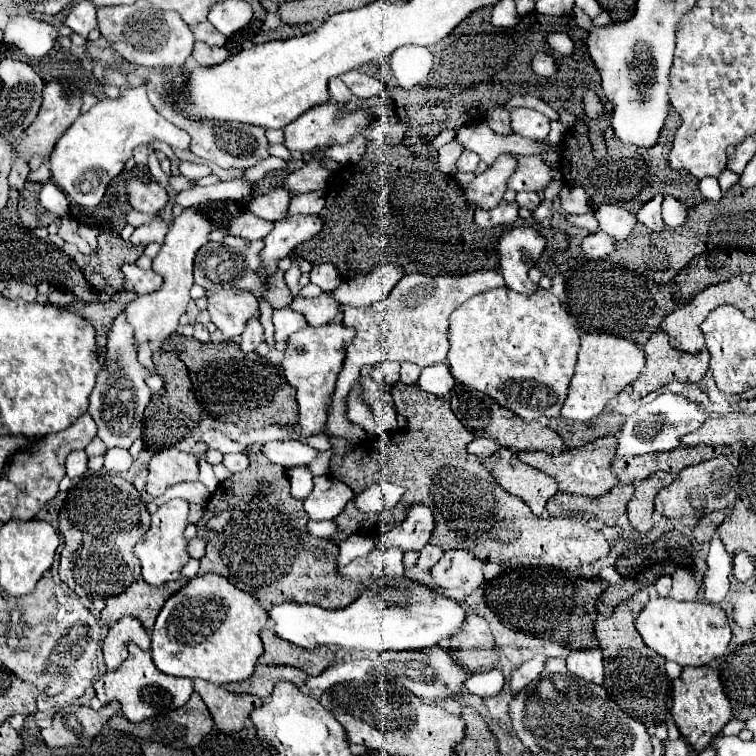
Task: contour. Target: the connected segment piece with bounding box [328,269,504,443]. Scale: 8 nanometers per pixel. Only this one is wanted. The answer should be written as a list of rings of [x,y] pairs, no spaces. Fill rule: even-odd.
[[[480,269],[470,271],[464,275],[404,275],[396,289],[384,301],[378,301],[370,307],[356,309],[356,307],[344,307],[344,319],[342,325],[356,329],[356,337],[346,347],[346,359],[344,369],[338,377],[336,391],[332,397],[332,405],[328,409],[328,435],[346,437],[352,443],[364,441],[366,433],[362,427],[350,423],[346,419],[346,405],[344,397],[352,389],[354,381],[360,375],[360,367],[364,365],[376,365],[378,361],[412,361],[420,367],[430,367],[436,363],[442,363],[448,355],[448,317],[454,309],[458,309],[464,301],[468,301],[474,295],[480,295],[484,291],[504,287],[504,279],[496,269]]]

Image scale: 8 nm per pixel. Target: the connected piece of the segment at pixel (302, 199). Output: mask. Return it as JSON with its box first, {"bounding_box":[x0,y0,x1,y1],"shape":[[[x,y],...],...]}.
{"bounding_box":[290,189,326,215],"shape":[[[324,189],[320,191],[310,191],[310,193],[304,193],[300,197],[294,199],[294,203],[290,205],[290,215],[296,215],[296,213],[320,213],[326,205],[326,199],[324,199]]]}

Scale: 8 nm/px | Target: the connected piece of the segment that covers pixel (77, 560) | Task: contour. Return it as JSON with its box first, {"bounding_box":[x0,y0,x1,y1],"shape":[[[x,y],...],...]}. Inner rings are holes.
{"bounding_box":[58,475,150,599],"shape":[[[92,475],[82,479],[74,489],[68,491],[64,507],[58,515],[58,525],[60,533],[64,535],[64,549],[58,573],[60,579],[70,589],[74,589],[78,597],[108,599],[124,593],[130,583],[140,579],[140,561],[134,555],[134,545],[150,529],[150,513],[142,495],[130,481],[122,479],[120,475]]]}

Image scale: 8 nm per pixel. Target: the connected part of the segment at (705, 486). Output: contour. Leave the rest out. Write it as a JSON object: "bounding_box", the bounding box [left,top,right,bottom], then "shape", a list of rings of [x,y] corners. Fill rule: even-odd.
{"bounding_box":[656,457,736,519],"shape":[[[716,457],[710,461],[702,461],[700,465],[692,465],[678,473],[678,479],[672,481],[656,495],[656,513],[668,519],[680,517],[704,517],[712,511],[724,511],[736,499],[736,469],[728,461],[728,457]]]}

